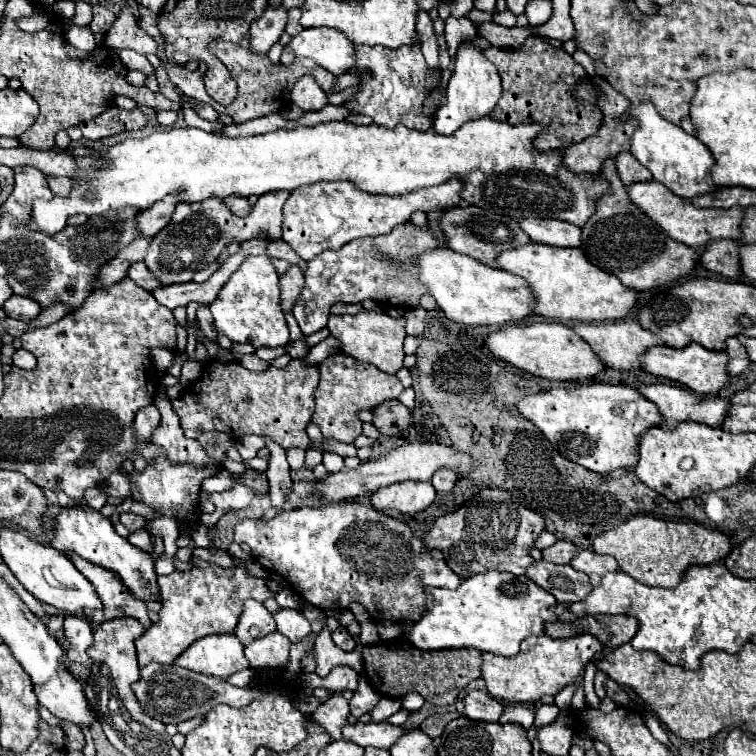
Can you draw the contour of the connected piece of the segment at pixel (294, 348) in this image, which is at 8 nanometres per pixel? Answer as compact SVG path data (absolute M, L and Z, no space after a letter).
M305 338L291 342L291 344L287 346L287 352L289 352L291 358L305 358L305 354L309 352L309 348L307 348L307 344L305 344Z

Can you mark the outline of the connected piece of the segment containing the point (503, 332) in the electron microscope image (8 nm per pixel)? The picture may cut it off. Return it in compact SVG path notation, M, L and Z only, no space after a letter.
M561 322L509 324L497 332L491 332L485 338L485 346L489 348L489 352L495 358L499 358L523 372L529 372L529 374L541 376L541 378L549 378L549 380L595 378L605 368L605 364L593 354L589 344L585 340L577 338L577 334L573 334L573 330L569 330L569 326L565 326Z

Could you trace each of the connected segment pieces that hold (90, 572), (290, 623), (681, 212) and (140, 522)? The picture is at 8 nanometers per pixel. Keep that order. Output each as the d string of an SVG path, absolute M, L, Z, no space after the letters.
M69 554L71 562L75 564L75 568L95 586L95 592L103 604L101 610L83 610L85 618L93 624L101 624L105 620L113 620L113 618L121 618L121 616L131 616L137 618L145 628L151 624L149 616L147 616L147 606L143 600L135 598L127 586L123 584L121 576L115 572L109 572L103 566L97 566L93 562L85 562L81 556L77 554Z
M281 608L273 614L275 622L277 622L277 630L287 636L291 642L299 642L303 640L309 632L311 632L311 624L309 620L297 612L297 610L291 610L291 608Z
M651 180L651 182L633 182L627 188L627 194L633 204L639 206L657 226L661 226L671 238L677 242L683 242L691 248L703 248L709 240L719 240L719 238L737 238L737 230L741 224L741 214L743 208L733 206L729 210L721 208L693 208L687 204L685 198L675 196L669 188L665 188L661 182Z
M127 512L127 514L121 514L121 524L123 524L129 532L137 532L137 530L145 528L145 518Z

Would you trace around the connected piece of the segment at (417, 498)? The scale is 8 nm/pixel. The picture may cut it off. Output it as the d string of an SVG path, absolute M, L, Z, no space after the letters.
M397 482L379 488L371 494L371 506L379 512L397 510L401 514L417 514L435 500L435 488L431 482Z

